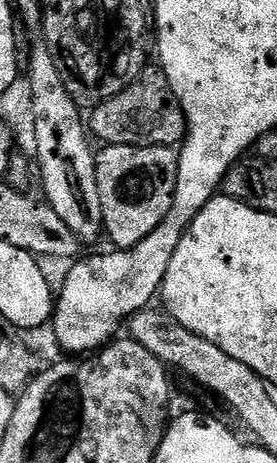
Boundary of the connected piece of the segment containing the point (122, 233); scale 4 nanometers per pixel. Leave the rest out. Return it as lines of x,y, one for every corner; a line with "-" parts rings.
108,145
97,150
94,158
96,167
96,187
100,191
100,207
104,211
102,227
105,236
110,236
111,246
119,249
131,249
140,243
140,239
148,239
156,227
168,215
168,207
174,205
176,191
176,175
178,174
178,153
168,145
152,147
136,147
135,145

